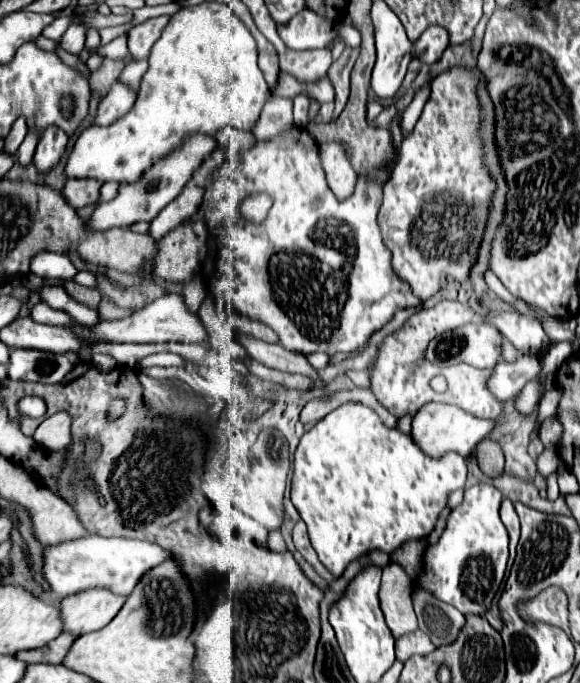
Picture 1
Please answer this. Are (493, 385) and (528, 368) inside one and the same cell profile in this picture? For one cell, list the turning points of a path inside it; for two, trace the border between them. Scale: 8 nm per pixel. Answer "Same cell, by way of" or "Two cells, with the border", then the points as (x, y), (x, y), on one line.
Same cell, by way of (515, 369)

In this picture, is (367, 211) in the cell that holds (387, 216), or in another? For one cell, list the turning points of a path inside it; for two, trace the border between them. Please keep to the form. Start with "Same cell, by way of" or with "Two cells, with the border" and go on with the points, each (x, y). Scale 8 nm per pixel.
Two cells, with the border (391, 177), (383, 186), (382, 202), (379, 206), (377, 218), (383, 244), (386, 245), (387, 252), (391, 256)

